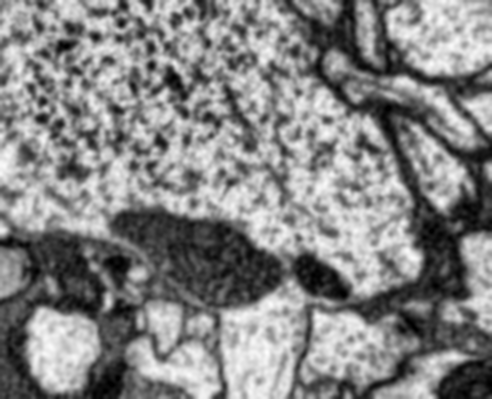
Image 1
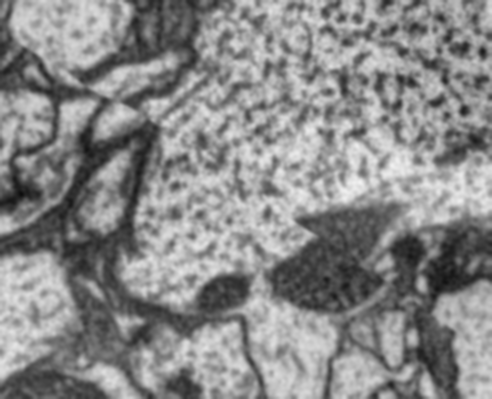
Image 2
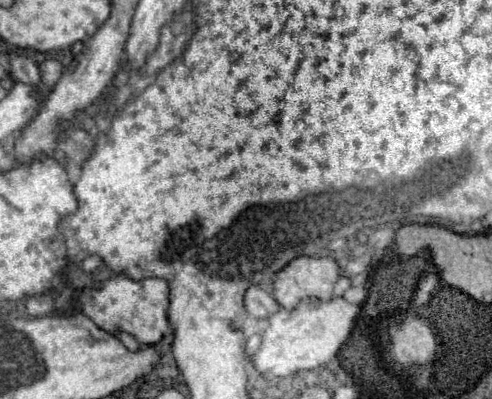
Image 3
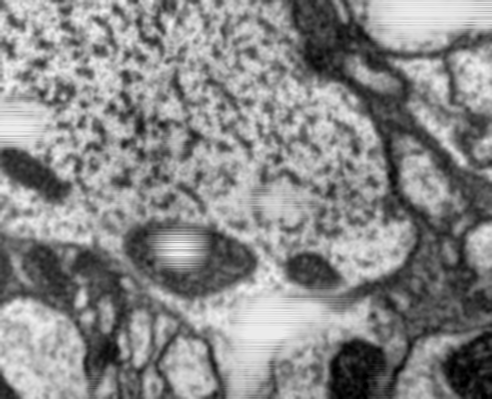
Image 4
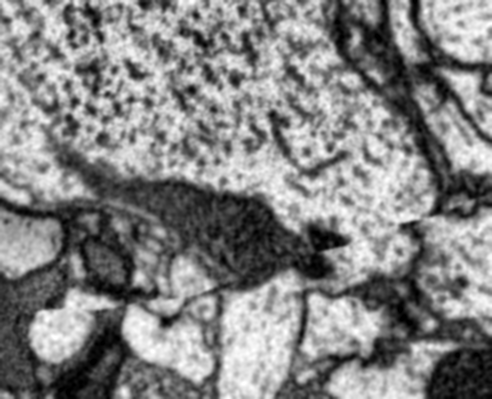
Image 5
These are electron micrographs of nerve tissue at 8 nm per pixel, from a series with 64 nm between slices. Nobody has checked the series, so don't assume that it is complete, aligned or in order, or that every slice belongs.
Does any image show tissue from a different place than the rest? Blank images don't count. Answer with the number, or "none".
none

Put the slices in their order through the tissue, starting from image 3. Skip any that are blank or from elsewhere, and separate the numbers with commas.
3, 5, 1, 2, 4

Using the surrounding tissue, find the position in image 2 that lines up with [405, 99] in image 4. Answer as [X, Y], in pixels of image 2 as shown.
[105, 134]

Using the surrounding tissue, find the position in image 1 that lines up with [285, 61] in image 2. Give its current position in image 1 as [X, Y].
[236, 73]

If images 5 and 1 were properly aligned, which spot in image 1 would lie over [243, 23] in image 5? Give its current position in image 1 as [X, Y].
[208, 45]

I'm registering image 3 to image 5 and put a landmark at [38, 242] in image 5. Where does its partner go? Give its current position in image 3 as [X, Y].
[463, 264]

